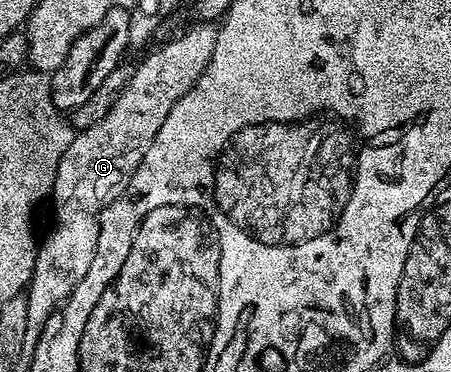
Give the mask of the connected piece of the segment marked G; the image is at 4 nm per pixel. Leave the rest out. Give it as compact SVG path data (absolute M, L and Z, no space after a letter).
M195 22L189 32L183 33L168 44L161 45L160 48L153 49L139 65L137 63L134 65L125 90L121 90L113 106L109 106L109 114L105 114L101 122L76 131L73 142L65 150L57 166L57 174L49 197L51 225L48 226L47 233L44 236L42 233L38 241L31 283L25 289L29 310L25 334L25 342L28 346L38 344L41 333L46 329L43 327L46 326L47 319L51 315L51 319L56 315L57 309L71 295L77 282L81 282L81 278L85 278L85 274L89 272L93 254L97 252L99 217L102 216L103 210L126 190L132 174L137 170L137 166L141 166L145 158L145 150L149 150L153 138L157 138L157 130L161 130L165 118L169 118L169 110L173 110L175 103L195 85L197 78L201 78L205 66L209 66L209 58L213 56L213 46L217 46L218 33L219 29L214 23Z

